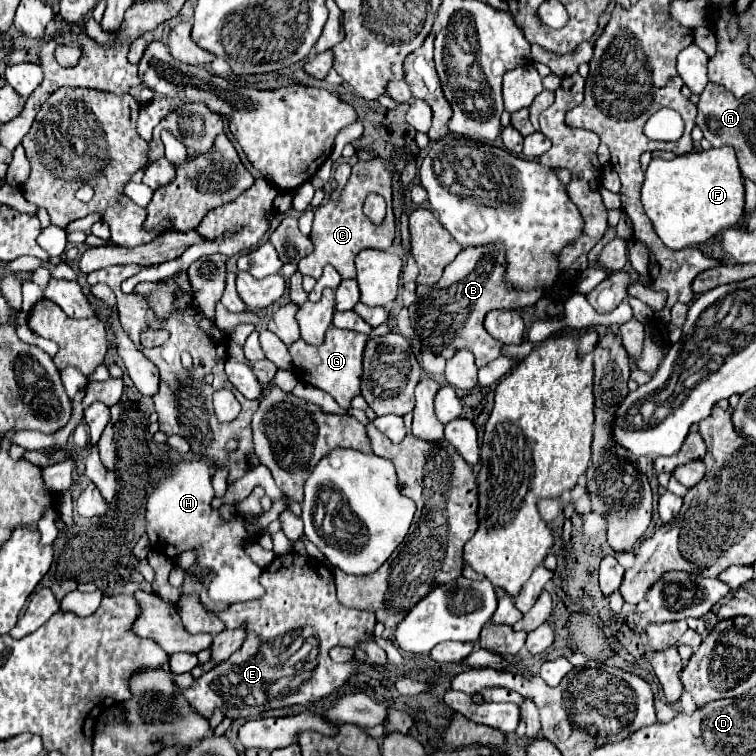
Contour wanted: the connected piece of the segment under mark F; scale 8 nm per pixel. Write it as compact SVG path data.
M731 146L691 152L673 160L653 158L645 170L641 204L655 234L671 250L707 242L721 230L737 226L745 206L745 186Z

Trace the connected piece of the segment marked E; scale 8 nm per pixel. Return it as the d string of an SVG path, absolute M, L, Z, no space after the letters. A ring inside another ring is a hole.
M297 552L277 556L263 570L261 584L267 590L261 600L231 604L217 612L227 628L241 626L241 622L247 624L245 644L183 692L191 706L205 718L215 708L233 718L251 718L271 708L317 702L343 686L351 672L365 662L355 642L359 638L367 640L365 632L373 630L375 614L341 606L335 594L333 574L323 562ZM331 646L351 646L355 660L347 664L331 662L327 658Z

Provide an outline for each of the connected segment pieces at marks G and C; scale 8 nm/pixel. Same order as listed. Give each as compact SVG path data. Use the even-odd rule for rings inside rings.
M333 326L327 330L321 346L307 346L303 340L297 340L289 346L289 352L293 358L293 372L301 382L311 384L311 386L331 394L333 400L341 408L349 408L351 398L359 394L359 378L363 372L365 342L367 342L365 334L355 334L351 330L339 330Z
M369 160L369 162L357 162L351 170L351 178L341 190L341 196L337 202L325 202L315 210L315 220L313 220L313 230L309 234L311 242L315 244L315 252L303 258L297 268L303 276L313 276L315 280L323 272L325 264L331 264L341 278L355 278L355 256L365 250L365 248L381 248L389 250L395 238L395 218L391 210L391 176L393 172L385 170L379 160ZM369 194L381 194L387 202L387 214L381 224L373 224L365 214L363 214L363 202Z

